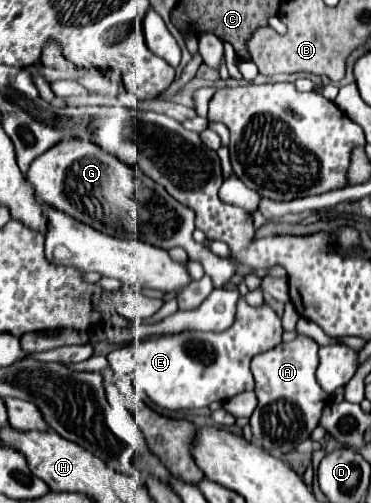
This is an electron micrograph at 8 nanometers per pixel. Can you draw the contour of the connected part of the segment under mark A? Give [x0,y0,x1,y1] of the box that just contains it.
[251,334,331,456]

